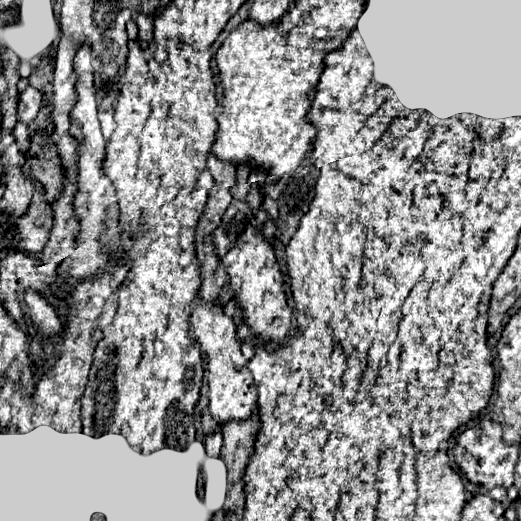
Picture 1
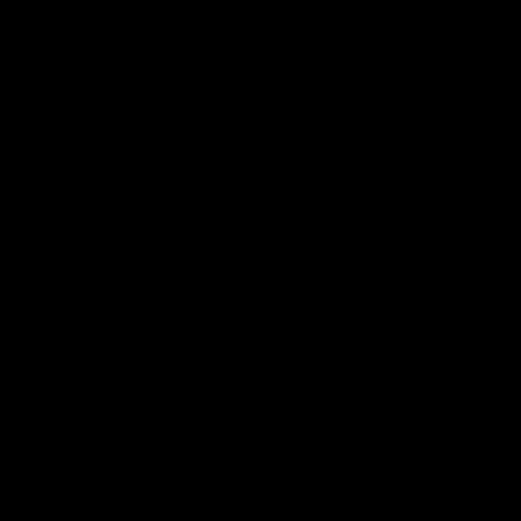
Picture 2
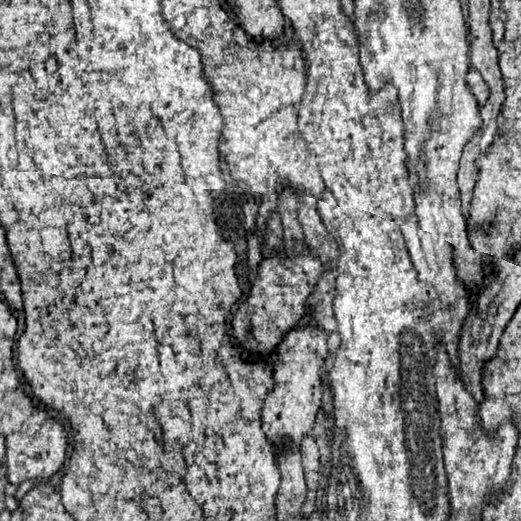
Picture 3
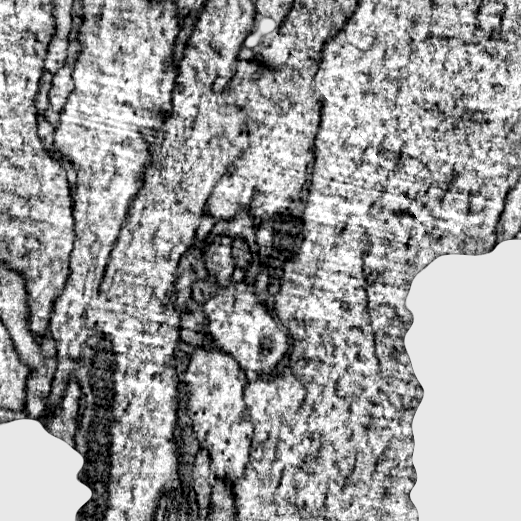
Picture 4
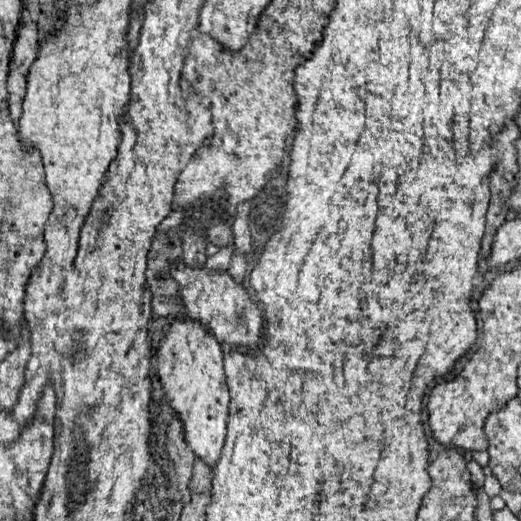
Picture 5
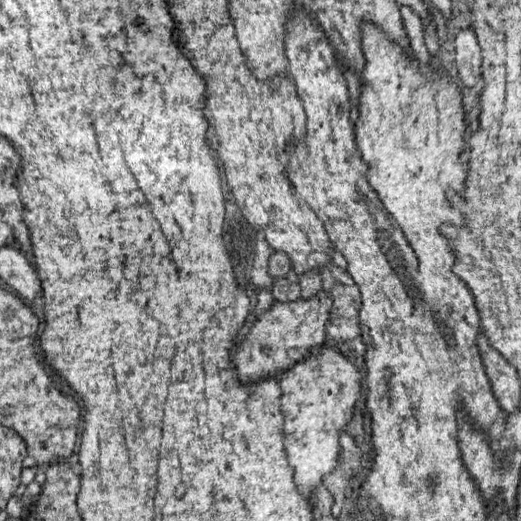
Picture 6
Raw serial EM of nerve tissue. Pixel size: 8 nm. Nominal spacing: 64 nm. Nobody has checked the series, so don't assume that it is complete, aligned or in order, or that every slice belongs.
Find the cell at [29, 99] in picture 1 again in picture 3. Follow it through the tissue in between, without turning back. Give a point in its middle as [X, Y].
[476, 85]

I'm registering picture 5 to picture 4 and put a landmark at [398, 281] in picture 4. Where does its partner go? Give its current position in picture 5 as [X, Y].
[377, 251]

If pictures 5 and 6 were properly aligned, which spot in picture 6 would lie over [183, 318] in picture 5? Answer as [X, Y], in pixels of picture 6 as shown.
[324, 338]

